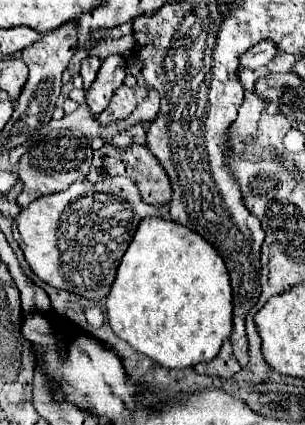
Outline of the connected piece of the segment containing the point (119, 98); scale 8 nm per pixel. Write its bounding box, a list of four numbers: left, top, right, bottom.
[99,85,149,123]

